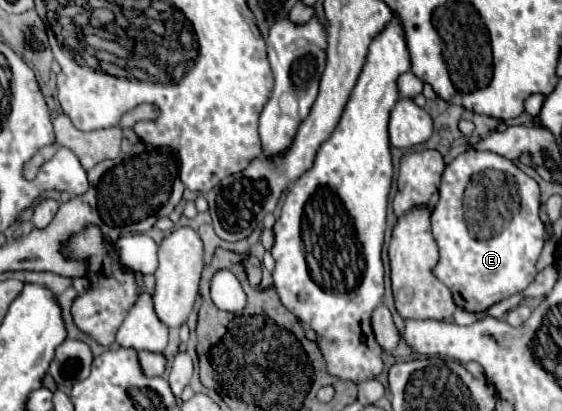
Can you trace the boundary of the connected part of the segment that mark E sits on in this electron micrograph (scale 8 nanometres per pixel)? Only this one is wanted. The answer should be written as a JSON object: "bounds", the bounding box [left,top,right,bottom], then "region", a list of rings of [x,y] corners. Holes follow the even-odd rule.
{"bounds":[431,151,545,313],"region":[[[465,151],[443,171],[439,203],[431,213],[431,231],[441,255],[433,269],[435,277],[451,289],[457,307],[473,313],[487,311],[513,293],[521,293],[535,279],[535,263],[545,243],[545,225],[539,219],[539,185],[501,155]],[[501,193],[519,201],[507,205]],[[521,205],[523,221],[513,221]]]}

